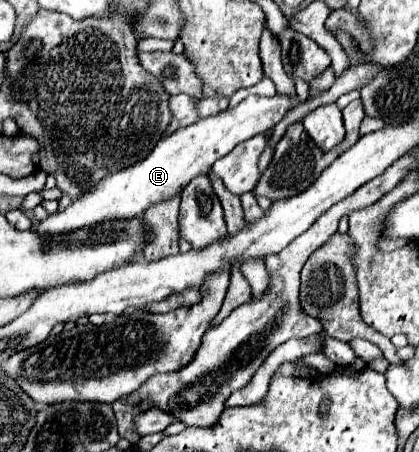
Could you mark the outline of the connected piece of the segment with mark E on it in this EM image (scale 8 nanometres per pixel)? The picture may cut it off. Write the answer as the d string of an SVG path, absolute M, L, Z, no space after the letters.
M279 93L273 97L249 95L233 109L225 109L213 117L199 119L197 123L189 127L181 127L171 135L163 135L161 141L157 141L157 145L145 159L141 159L137 165L131 165L127 169L121 169L101 179L95 185L95 189L91 189L89 193L83 193L69 207L65 207L63 211L51 213L47 219L39 221L35 231L41 237L47 237L47 235L55 237L63 233L73 233L77 229L101 225L105 221L141 217L145 209L149 209L151 205L169 201L171 197L181 193L183 187L189 185L189 181L193 181L193 177L207 175L211 165L217 159L229 155L241 141L247 141L259 133L269 131L295 105L299 105L297 97L281 97Z

